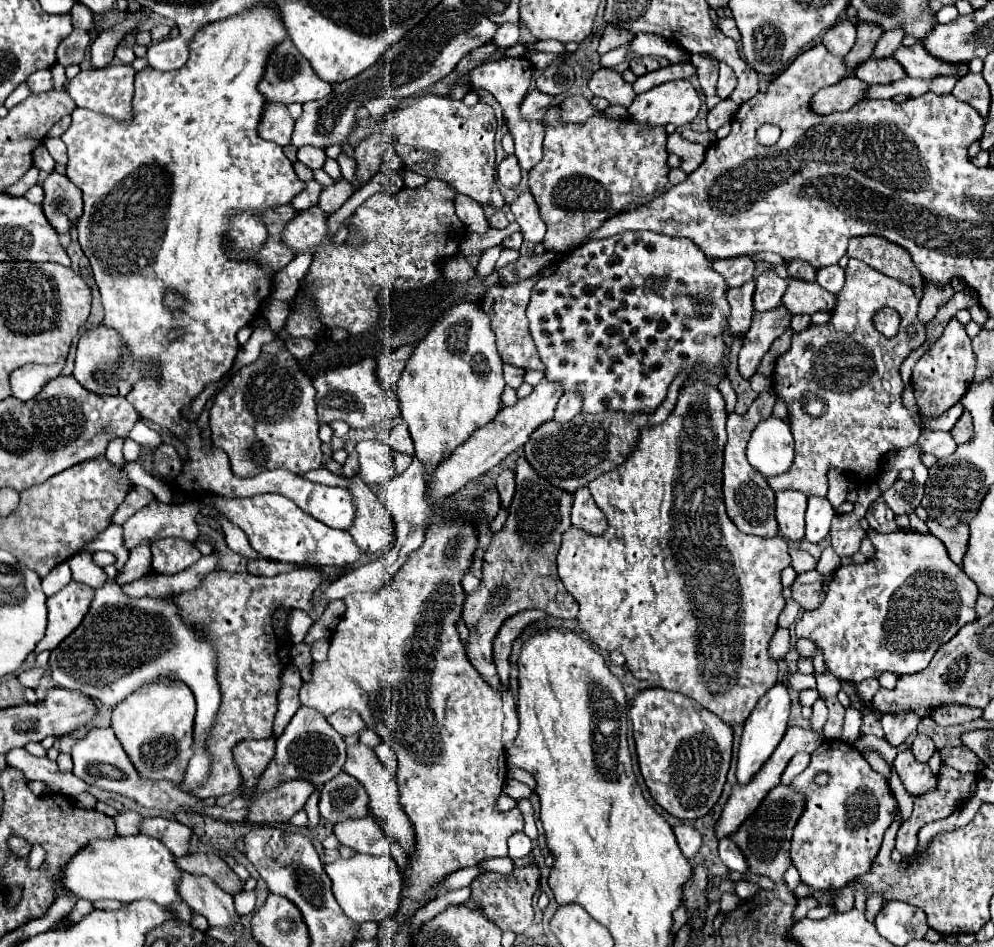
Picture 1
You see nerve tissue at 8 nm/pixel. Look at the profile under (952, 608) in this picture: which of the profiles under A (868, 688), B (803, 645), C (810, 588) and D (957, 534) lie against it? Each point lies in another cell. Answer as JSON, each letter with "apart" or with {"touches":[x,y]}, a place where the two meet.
{"A":{"touches":[866,678]},"B":{"touches":[809,639]},"C":{"touches":[823,600]},"D":{"touches":[945,549]}}

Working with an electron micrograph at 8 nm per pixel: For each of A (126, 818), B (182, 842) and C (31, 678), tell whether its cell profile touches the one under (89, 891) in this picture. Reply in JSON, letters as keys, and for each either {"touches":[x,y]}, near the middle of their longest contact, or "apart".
{"A":{"touches":[128,835]},"B":{"touches":[160,842]},"C":"apart"}

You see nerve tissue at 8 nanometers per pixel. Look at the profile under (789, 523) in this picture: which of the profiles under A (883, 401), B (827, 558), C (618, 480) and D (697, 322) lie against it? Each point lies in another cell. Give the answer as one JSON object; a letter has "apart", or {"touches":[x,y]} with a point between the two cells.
{"A":{"touches":[793,490]},"B":"apart","C":{"touches":[784,537]},"D":"apart"}

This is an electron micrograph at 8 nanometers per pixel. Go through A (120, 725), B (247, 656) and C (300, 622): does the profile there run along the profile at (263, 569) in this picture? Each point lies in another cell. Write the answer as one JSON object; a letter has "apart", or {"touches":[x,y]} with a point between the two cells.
{"A":"apart","B":{"touches":[270,576]},"C":"apart"}

